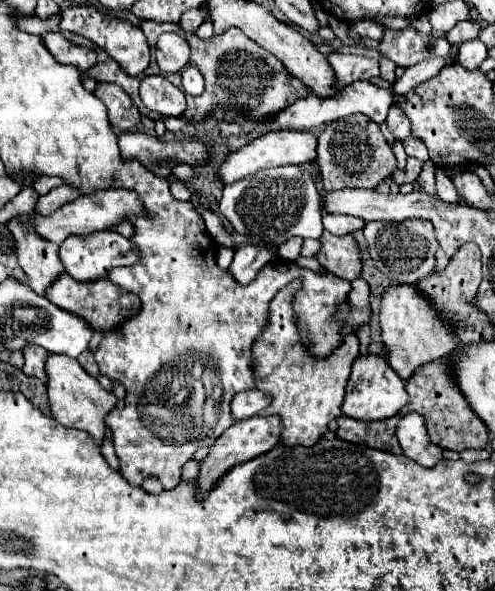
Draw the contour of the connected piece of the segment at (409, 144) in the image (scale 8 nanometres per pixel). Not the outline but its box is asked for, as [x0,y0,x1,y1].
[403,136,429,162]

